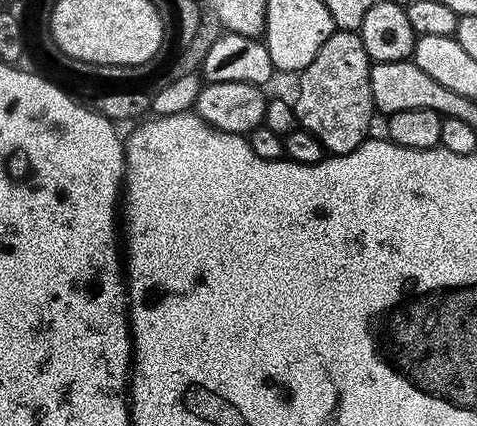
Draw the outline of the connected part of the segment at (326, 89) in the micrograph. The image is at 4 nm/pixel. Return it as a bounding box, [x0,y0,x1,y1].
[293,29,375,155]

